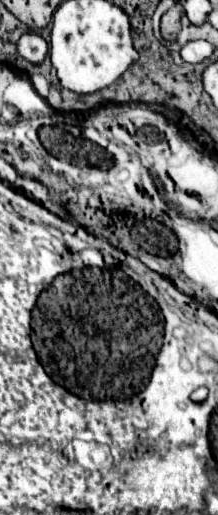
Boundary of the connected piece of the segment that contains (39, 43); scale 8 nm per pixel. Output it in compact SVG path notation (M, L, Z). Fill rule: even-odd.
M23 34L17 42L17 52L31 64L41 64L47 56L47 42L39 34Z

